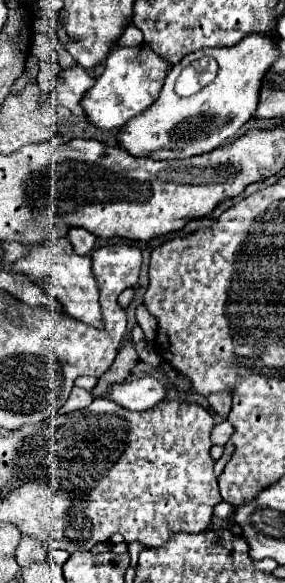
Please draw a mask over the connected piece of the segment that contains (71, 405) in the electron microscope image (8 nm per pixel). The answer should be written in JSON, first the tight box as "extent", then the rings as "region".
{"extent":[59,387,93,415],"region":[[[73,387],[73,391],[71,391],[71,395],[69,395],[69,399],[67,399],[67,403],[59,409],[59,413],[65,415],[65,413],[71,413],[71,411],[83,409],[83,407],[89,405],[89,401],[93,401],[93,395],[91,395],[89,391],[79,389],[79,387]]]}

